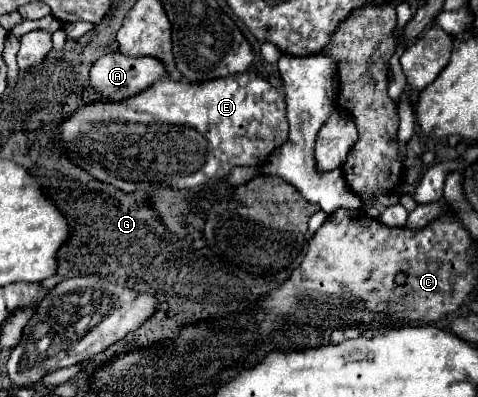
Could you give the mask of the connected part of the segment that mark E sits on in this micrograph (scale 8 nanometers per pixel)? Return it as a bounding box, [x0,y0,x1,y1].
[58,70,288,190]

